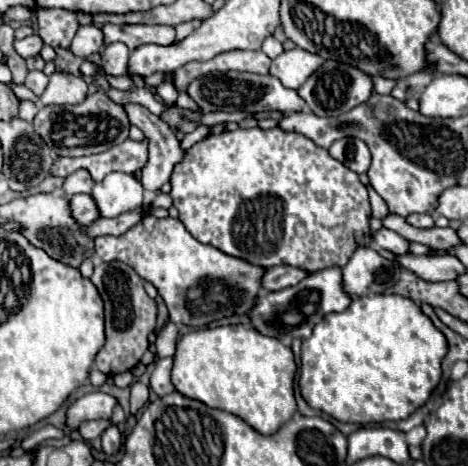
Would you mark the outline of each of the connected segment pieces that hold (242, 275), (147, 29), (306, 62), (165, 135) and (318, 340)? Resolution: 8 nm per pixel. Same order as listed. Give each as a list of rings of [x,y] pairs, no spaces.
[[[147,216],[121,236],[95,238],[95,250],[103,262],[119,260],[129,264],[145,282],[151,282],[159,290],[161,298],[169,308],[169,320],[193,328],[205,328],[213,320],[221,320],[231,314],[247,314],[249,308],[253,308],[257,294],[261,292],[261,276],[265,272],[263,268],[253,266],[241,258],[225,256],[221,250],[201,244],[187,232],[181,220],[173,220],[173,218],[157,220],[155,216]]]
[[[105,24],[103,26],[105,44],[123,42],[129,50],[139,48],[141,44],[171,44],[171,36],[175,36],[173,26],[145,26],[145,24]]]
[[[293,48],[271,62],[269,74],[279,78],[281,84],[285,84],[285,88],[297,90],[321,64],[323,64],[321,56],[305,52],[301,48]]]
[[[123,104],[131,124],[135,124],[149,138],[149,162],[141,172],[141,184],[149,192],[157,192],[171,180],[173,168],[181,162],[183,148],[175,132],[141,104]]]
[[[397,294],[353,298],[347,310],[325,316],[313,328],[313,334],[303,340],[299,390],[313,410],[321,410],[339,422],[379,424],[383,420],[405,420],[429,400],[433,388],[439,384],[445,354],[445,336],[411,298]]]

